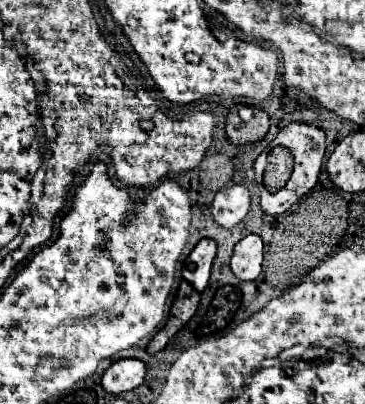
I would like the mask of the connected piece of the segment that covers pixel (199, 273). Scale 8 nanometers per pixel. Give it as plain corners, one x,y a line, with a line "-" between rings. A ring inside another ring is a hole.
204,238
196,244
196,248
186,258
184,268
182,268
182,278
186,282
190,282
194,286
194,290
202,292
206,288
214,256
216,256
216,242

